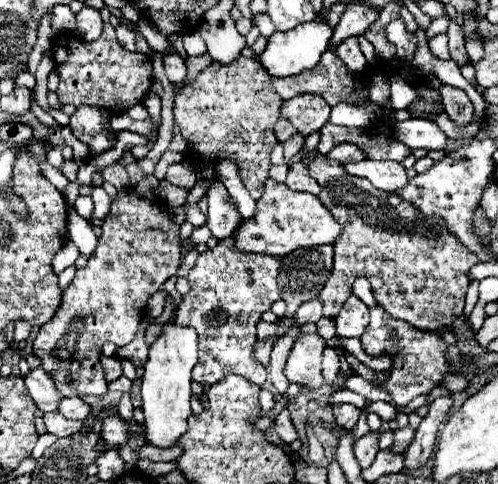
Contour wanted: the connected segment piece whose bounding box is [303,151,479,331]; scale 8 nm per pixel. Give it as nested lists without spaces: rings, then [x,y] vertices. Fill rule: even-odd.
[[[303,151],[303,155],[313,159],[313,163],[309,165],[309,173],[321,185],[319,201],[331,213],[335,213],[335,221],[339,221],[343,227],[341,235],[333,243],[335,255],[333,255],[331,275],[319,295],[319,301],[323,303],[323,317],[329,319],[337,317],[343,303],[351,297],[353,281],[357,277],[367,277],[375,291],[375,299],[395,319],[403,319],[427,331],[439,329],[439,325],[443,325],[443,317],[447,317],[447,321],[453,323],[455,317],[463,311],[465,293],[469,285],[469,269],[479,263],[479,257],[471,253],[453,233],[445,229],[443,219],[431,217],[423,221],[423,215],[419,213],[419,209],[415,209],[415,205],[411,205],[409,201],[401,199],[395,193],[373,187],[371,181],[363,177],[349,175],[339,161],[331,161],[319,153],[309,153],[309,151]]]

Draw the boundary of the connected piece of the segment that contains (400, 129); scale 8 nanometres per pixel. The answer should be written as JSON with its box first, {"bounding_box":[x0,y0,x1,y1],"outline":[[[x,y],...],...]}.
{"bounding_box":[395,119,449,151],"outline":[[[407,119],[395,125],[395,135],[411,149],[441,149],[445,151],[449,137],[429,119]]]}

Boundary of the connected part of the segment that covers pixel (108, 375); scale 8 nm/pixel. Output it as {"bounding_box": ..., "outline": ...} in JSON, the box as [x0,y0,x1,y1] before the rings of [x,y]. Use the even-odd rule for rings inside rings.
{"bounding_box":[101,357,121,381],"outline":[[[101,357],[101,365],[103,365],[103,371],[105,371],[105,379],[107,381],[113,381],[117,377],[121,377],[121,363],[117,357]]]}

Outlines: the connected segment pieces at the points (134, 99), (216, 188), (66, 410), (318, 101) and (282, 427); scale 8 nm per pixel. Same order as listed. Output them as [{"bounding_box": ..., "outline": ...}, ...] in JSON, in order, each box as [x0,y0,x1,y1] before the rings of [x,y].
[{"bounding_box":[53,23,151,113],"outline":[[[107,23],[103,27],[103,33],[95,41],[83,41],[73,35],[61,35],[57,39],[69,39],[69,41],[57,41],[53,45],[53,61],[55,69],[59,73],[59,103],[61,105],[93,105],[107,111],[123,113],[129,107],[137,105],[143,95],[151,87],[151,59],[147,55],[127,51],[115,37],[115,29]]]},{"bounding_box":[207,181,241,239],"outline":[[[215,181],[209,191],[207,191],[207,197],[209,197],[209,221],[207,221],[207,227],[211,229],[213,237],[217,239],[225,239],[225,237],[231,237],[231,233],[235,231],[235,225],[241,221],[241,215],[237,211],[237,207],[229,201],[231,195],[227,193],[225,185],[221,181]]]},{"bounding_box":[59,397,89,419],"outline":[[[63,397],[59,401],[59,413],[67,419],[85,419],[89,413],[89,405],[85,405],[81,397]]]},{"bounding_box":[281,93,331,137],"outline":[[[301,93],[293,99],[287,99],[283,101],[283,107],[281,107],[281,115],[303,137],[319,131],[329,121],[329,113],[331,113],[331,107],[327,105],[327,101],[311,93]]]},{"bounding_box":[273,407,297,443],"outline":[[[287,407],[275,417],[273,427],[277,429],[281,441],[285,441],[285,443],[293,443],[293,441],[297,439],[297,431],[295,431],[295,427],[293,427],[293,421],[291,421],[291,415],[289,415]]]}]

